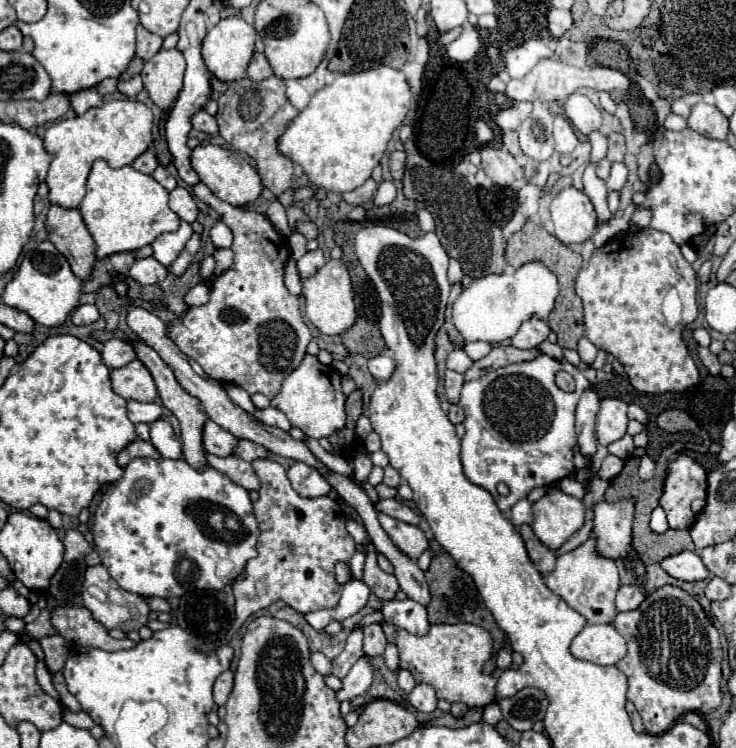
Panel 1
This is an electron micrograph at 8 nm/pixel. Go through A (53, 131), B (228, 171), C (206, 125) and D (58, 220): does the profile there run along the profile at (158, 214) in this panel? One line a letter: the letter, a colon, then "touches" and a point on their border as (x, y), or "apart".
A: touches (91, 169)
B: apart
C: apart
D: touches (89, 232)

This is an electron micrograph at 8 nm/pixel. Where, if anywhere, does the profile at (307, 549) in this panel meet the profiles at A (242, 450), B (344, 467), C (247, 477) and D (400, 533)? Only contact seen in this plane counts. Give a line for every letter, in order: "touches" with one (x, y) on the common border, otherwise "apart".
A: touches (259, 458)
B: apart
C: touches (256, 475)
D: apart

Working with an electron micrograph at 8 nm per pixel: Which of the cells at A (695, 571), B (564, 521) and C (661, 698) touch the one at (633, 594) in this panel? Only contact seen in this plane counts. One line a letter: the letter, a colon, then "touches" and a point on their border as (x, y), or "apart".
A: apart
B: apart
C: touches (633, 609)

